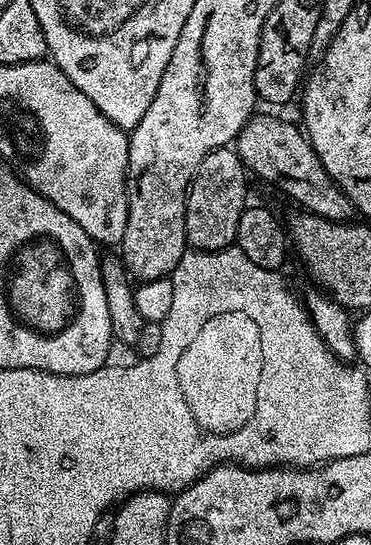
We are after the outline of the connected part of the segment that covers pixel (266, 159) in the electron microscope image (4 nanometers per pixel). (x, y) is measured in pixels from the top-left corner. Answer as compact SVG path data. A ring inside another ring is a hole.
M277 117L249 118L241 133L238 134L235 148L246 170L257 177L262 177L269 185L274 185L281 193L286 193L293 201L298 201L306 213L314 213L323 219L352 222L355 210L351 199L327 175L327 167L319 163L319 155L311 147L308 137L300 128L289 121L280 121Z

